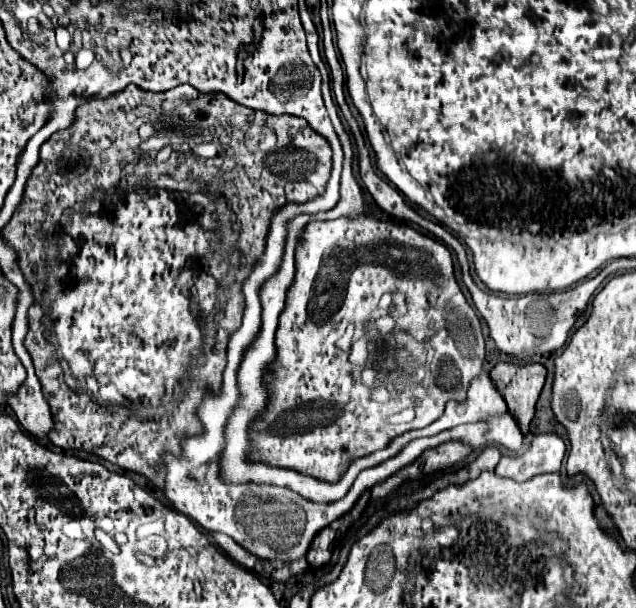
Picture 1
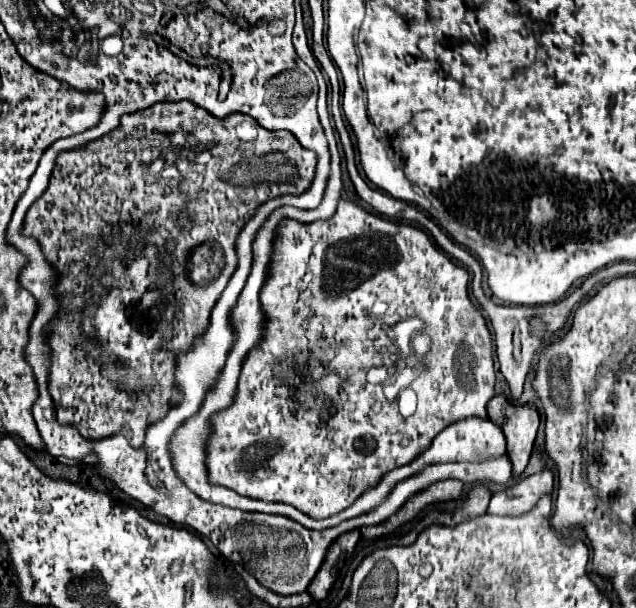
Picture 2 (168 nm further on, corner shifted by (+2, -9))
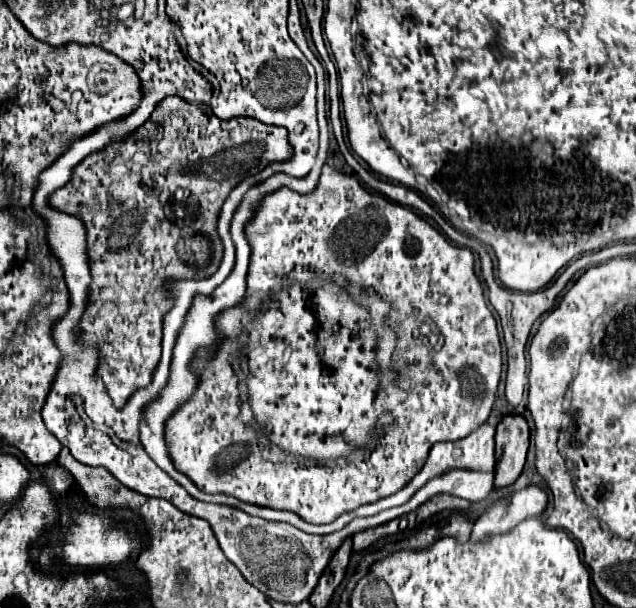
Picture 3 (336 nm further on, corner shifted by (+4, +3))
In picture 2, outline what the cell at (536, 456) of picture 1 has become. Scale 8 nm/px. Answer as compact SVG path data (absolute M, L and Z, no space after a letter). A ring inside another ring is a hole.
M543 470L539 474L533 474L519 484L505 488L491 496L489 514L495 516L521 516L529 512L541 496L551 496L553 492L553 474L549 470Z

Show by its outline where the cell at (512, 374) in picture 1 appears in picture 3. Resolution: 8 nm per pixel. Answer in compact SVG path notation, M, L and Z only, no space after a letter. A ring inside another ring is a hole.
M507 414L497 424L495 434L495 486L509 486L525 466L529 448L529 424L521 414Z

